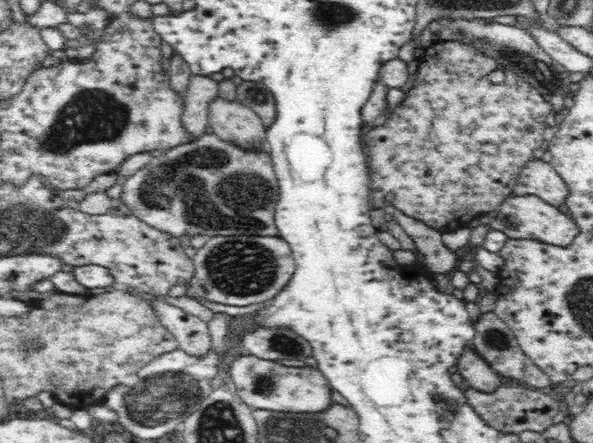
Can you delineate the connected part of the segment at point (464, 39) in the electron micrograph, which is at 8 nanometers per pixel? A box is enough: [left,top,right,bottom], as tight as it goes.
[427,18,572,106]

